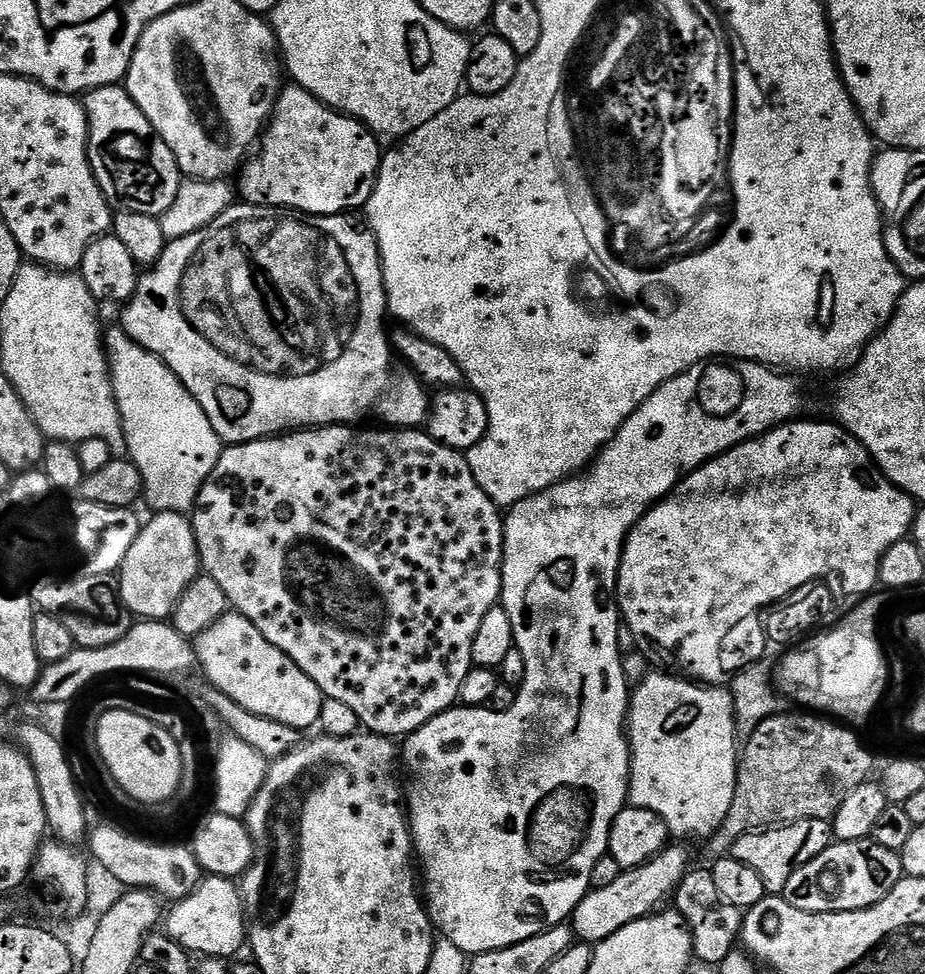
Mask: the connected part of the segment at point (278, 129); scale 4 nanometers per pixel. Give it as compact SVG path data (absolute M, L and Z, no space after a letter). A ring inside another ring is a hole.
M292 82L281 91L276 107L258 141L260 157L249 159L243 165L244 177L238 184L245 201L263 204L265 208L290 208L310 216L339 216L351 213L351 208L363 209L376 185L382 159L381 141L366 125L329 108L306 89Z

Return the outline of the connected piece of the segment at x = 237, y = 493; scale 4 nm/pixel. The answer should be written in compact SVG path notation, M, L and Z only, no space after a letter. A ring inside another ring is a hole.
M330 424L327 428L309 428L307 430L293 430L287 434L270 436L266 440L255 440L249 444L234 444L225 447L218 458L218 466L206 478L202 490L196 499L196 507L190 513L194 538L198 546L201 569L226 590L226 598L229 605L241 616L245 616L278 650L282 650L287 656L300 667L329 700L343 702L345 706L351 706L354 714L358 714L361 725L367 731L375 732L378 736L389 738L407 738L416 732L426 722L430 722L438 714L447 712L460 699L462 682L466 682L466 674L472 671L472 651L474 650L474 637L478 634L478 626L482 626L482 618L490 609L500 604L500 591L502 590L502 570L504 569L504 516L497 504L478 486L474 474L468 465L468 457L463 451L455 448L447 448L439 444L433 436L428 435L424 430L401 430L387 426L349 426L347 424Z

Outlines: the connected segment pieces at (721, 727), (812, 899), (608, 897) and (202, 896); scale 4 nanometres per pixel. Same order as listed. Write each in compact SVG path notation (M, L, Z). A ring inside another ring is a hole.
M667 674L668 676L648 676L640 685L635 685L634 691L630 696L630 703L628 706L628 722L626 725L626 731L628 733L628 739L630 741L630 747L632 750L632 782L628 790L628 799L631 807L641 808L642 810L650 810L654 814L658 814L662 818L662 822L666 822L669 833L676 838L684 838L680 836L689 836L692 840L703 841L705 838L711 838L713 834L722 826L722 822L726 818L726 814L730 810L730 806L734 802L734 790L736 789L736 766L738 763L738 733L736 731L736 711L734 710L734 702L732 701L731 691L724 686L701 686L699 683L693 682L688 678L681 678L676 674Z
M871 838L860 841L839 841L834 842L814 862L806 862L802 870L797 870L786 882L786 890L782 893L786 902L798 910L807 912L853 912L874 906L894 890L894 886L904 876L904 868L900 865L899 855L886 846L878 846Z
M683 843L674 844L665 847L663 852L642 866L621 871L620 876L610 882L610 886L592 888L588 895L582 898L580 905L572 911L570 927L575 939L595 946L610 938L610 934L618 934L622 926L630 926L630 922L653 915L663 905L660 903L675 893L677 886L684 881L684 875L690 871L688 852L680 845Z
M205 875L200 885L184 900L175 901L171 905L172 913L167 913L166 931L174 942L178 942L189 954L195 954L200 958L229 958L240 947L246 944L246 917L244 914L244 903L240 897L240 890L235 879L227 876Z

